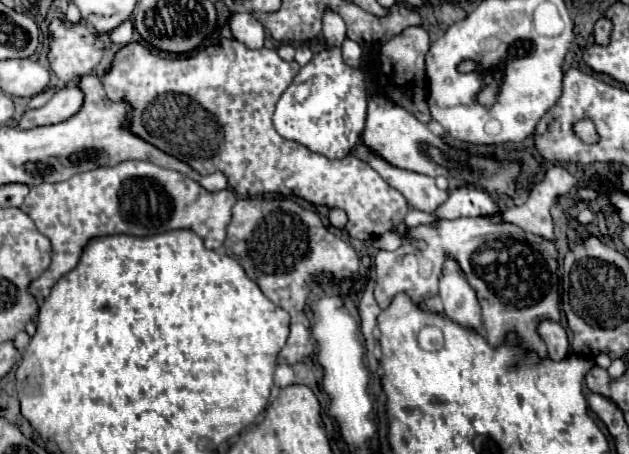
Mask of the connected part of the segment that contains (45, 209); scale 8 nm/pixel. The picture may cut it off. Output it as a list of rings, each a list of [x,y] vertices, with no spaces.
[[[124,161],[124,163],[118,163],[116,167],[98,167],[96,171],[86,171],[80,175],[74,175],[72,179],[68,179],[64,183],[40,183],[30,189],[30,193],[26,195],[20,209],[26,215],[30,215],[32,221],[36,223],[38,231],[50,239],[52,263],[48,267],[50,275],[44,273],[36,281],[32,281],[30,293],[34,297],[38,297],[40,301],[44,297],[48,297],[52,287],[56,285],[56,281],[78,265],[84,247],[94,237],[116,235],[116,233],[158,235],[158,233],[166,233],[166,231],[174,231],[174,229],[190,229],[204,241],[204,245],[208,249],[220,249],[224,243],[224,237],[226,237],[226,225],[230,223],[230,213],[232,213],[234,203],[236,203],[236,195],[230,189],[210,193],[210,191],[202,189],[196,181],[184,177],[182,173],[158,167],[148,161]]]

